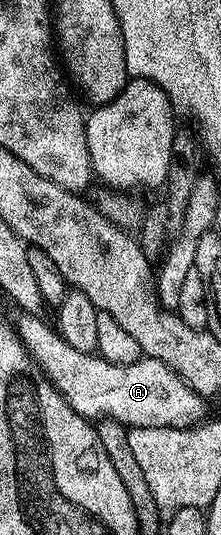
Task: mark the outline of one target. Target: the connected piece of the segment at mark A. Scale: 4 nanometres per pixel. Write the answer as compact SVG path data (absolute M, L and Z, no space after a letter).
M24 313L20 317L16 333L32 362L86 420L113 420L135 429L188 429L203 417L205 400L161 360L141 356L134 363L112 364L99 354L75 350L41 316Z

